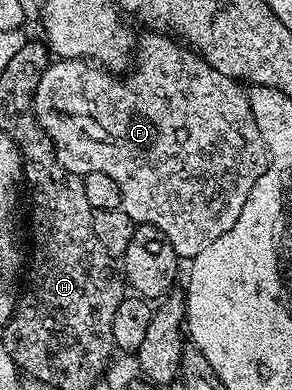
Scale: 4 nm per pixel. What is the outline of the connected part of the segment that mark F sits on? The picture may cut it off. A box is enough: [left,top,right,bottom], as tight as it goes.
[33,32,271,260]

